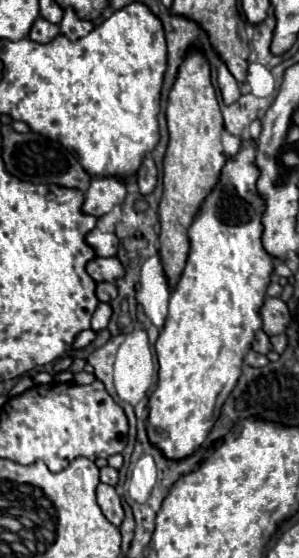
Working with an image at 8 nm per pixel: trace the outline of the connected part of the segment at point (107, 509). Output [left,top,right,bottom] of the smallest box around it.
[96,484,124,526]

